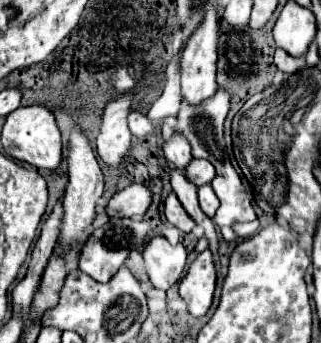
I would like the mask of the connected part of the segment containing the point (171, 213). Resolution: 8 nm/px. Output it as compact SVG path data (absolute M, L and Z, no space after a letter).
M173 192L165 200L165 218L167 218L167 222L171 222L175 228L179 228L185 234L191 232L195 226L191 222L191 218L187 218L187 214L183 214L183 206L179 206L179 200L175 198Z

